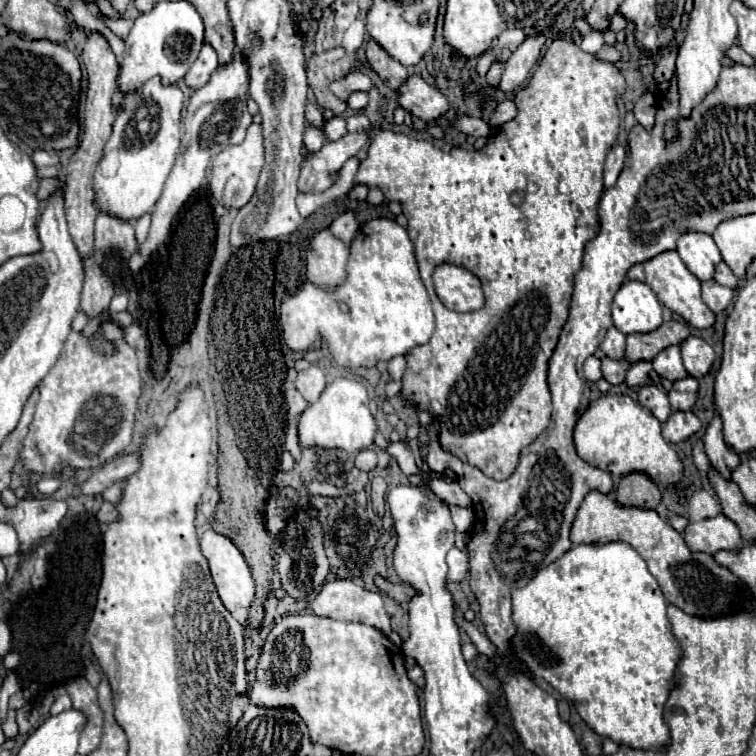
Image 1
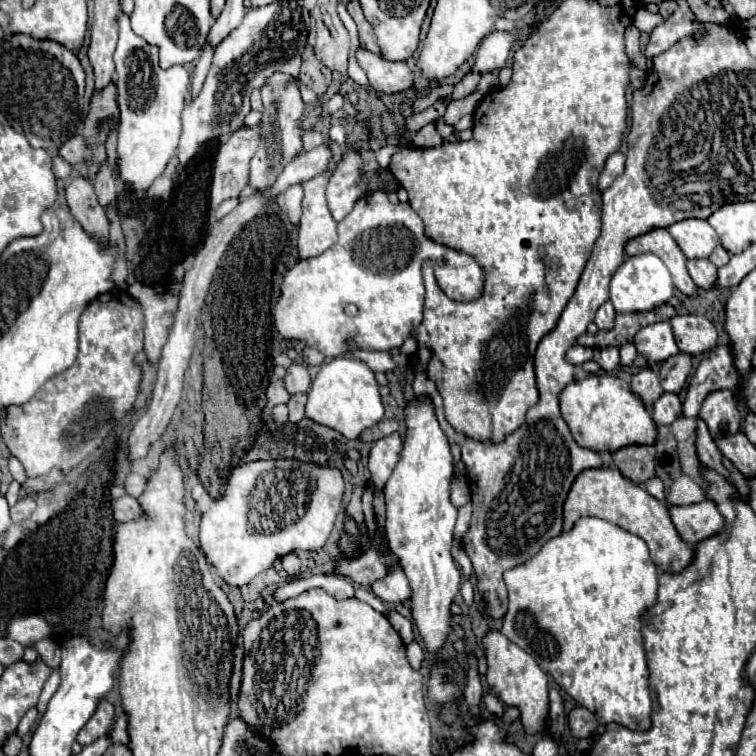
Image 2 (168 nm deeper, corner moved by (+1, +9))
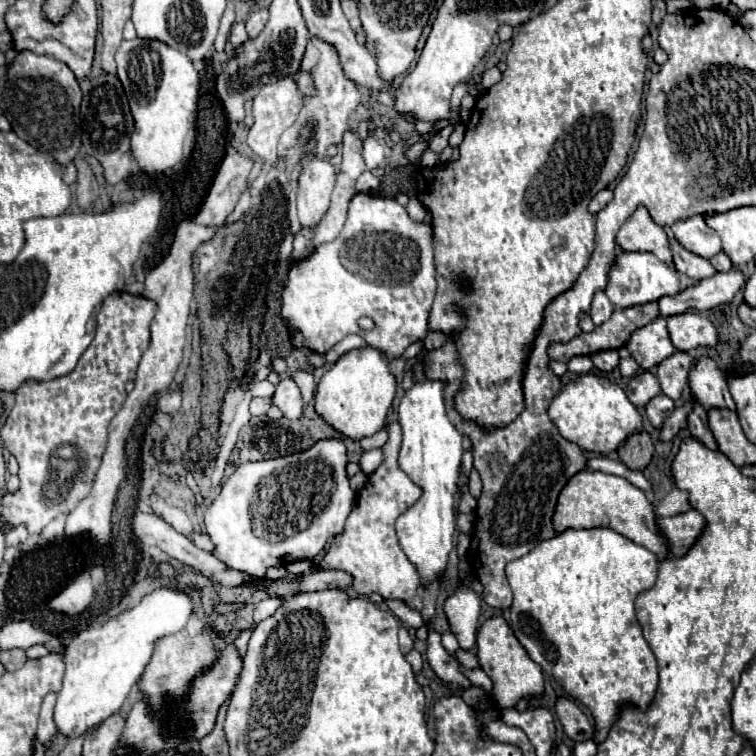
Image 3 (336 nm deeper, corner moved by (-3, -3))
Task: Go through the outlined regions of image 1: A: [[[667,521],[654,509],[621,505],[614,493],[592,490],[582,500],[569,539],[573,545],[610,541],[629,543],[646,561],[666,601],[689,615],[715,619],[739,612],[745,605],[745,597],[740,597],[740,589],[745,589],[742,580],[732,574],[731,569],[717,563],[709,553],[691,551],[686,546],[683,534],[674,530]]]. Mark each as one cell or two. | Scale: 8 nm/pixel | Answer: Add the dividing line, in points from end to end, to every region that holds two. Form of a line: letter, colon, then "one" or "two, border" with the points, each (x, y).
A: one

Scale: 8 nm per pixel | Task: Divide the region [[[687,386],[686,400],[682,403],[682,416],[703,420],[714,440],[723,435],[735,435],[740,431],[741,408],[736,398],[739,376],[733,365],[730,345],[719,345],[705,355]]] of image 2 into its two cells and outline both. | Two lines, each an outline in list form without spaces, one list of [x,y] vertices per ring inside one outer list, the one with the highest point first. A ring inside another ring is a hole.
[[[729,344],[716,346],[705,356],[687,386],[686,400],[682,403],[683,417],[696,418],[711,392],[735,390],[738,386],[739,376],[733,365]]]
[[[735,390],[711,392],[699,410],[697,419],[703,420],[714,440],[740,431],[741,408]]]

